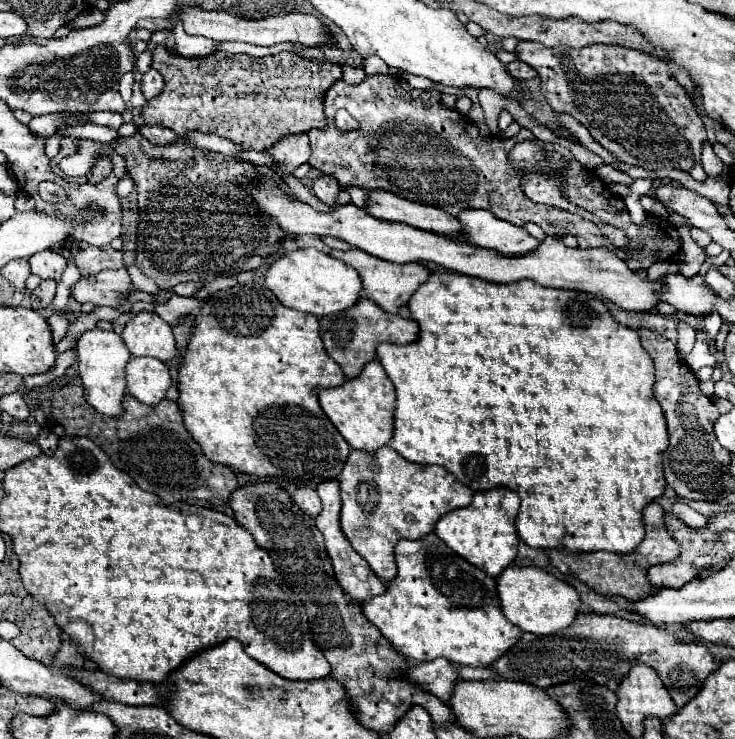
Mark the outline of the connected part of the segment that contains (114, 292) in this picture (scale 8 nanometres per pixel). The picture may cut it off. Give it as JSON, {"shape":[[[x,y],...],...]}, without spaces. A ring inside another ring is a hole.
{"shape":[[[126,268],[102,270],[90,278],[80,278],[70,288],[70,296],[80,304],[90,302],[94,306],[112,306],[112,308],[116,308],[130,292],[132,284]]]}

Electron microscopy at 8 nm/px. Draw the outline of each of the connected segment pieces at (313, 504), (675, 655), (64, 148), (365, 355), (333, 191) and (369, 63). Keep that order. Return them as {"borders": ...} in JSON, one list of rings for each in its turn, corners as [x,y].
{"borders":[[[[300,486],[300,488],[296,488],[296,492],[294,492],[294,502],[306,512],[306,514],[310,514],[310,516],[316,516],[318,512],[320,512],[320,498],[318,498],[318,494],[316,494],[316,490],[314,488],[310,488],[310,486]]],[[[580,612],[568,628],[548,634],[544,638],[524,634],[518,642],[518,654],[516,648],[508,650],[488,668],[492,668],[494,672],[498,672],[498,676],[506,680],[520,680],[536,688],[548,688],[552,684],[568,682],[570,674],[576,670],[590,676],[598,684],[606,684],[610,678],[624,678],[630,666],[630,658],[638,658],[658,672],[660,680],[664,682],[678,708],[690,702],[702,688],[704,680],[716,670],[712,654],[700,642],[682,644],[676,642],[672,636],[666,638],[662,634],[656,634],[656,626],[652,624],[634,624],[618,616],[598,616],[584,612]]],[[[64,138],[60,143],[60,151],[58,155],[51,160],[51,168],[56,168],[59,160],[64,158],[64,156],[68,156],[68,154],[74,154],[76,152],[76,140],[72,140],[71,138]]],[[[362,296],[352,308],[344,310],[340,316],[322,316],[318,322],[326,352],[340,364],[346,378],[356,378],[362,372],[362,366],[376,358],[376,346],[380,342],[410,344],[418,338],[418,324],[414,320],[402,318],[398,314],[388,314],[380,310],[374,302],[370,302],[366,296]]],[[[320,176],[314,186],[312,186],[314,194],[326,204],[326,206],[334,206],[338,192],[340,192],[340,184],[338,180],[334,180],[334,176]]],[[[370,56],[363,60],[363,69],[366,75],[382,74],[386,75],[389,73],[389,67],[387,64],[377,56]]]]}

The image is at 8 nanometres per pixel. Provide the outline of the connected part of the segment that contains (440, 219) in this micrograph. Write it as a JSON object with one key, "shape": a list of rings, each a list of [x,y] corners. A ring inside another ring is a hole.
{"shape":[[[370,190],[366,200],[366,212],[390,220],[390,222],[404,222],[410,226],[416,226],[420,230],[444,234],[444,236],[460,236],[458,234],[458,222],[454,216],[446,214],[444,210],[420,202],[412,202],[406,198],[400,198],[386,190]]]}

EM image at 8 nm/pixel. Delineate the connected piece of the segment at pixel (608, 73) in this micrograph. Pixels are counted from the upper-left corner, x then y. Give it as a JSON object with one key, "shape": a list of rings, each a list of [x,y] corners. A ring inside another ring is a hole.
{"shape":[[[518,42],[516,54],[542,78],[542,94],[548,104],[556,112],[572,114],[582,126],[590,130],[594,140],[610,150],[620,162],[646,170],[672,166],[684,172],[690,172],[690,168],[700,162],[706,128],[694,108],[690,94],[684,86],[680,86],[680,82],[672,74],[672,68],[664,60],[658,60],[656,56],[640,50],[608,44],[592,44],[584,48],[546,48],[538,42]]]}

